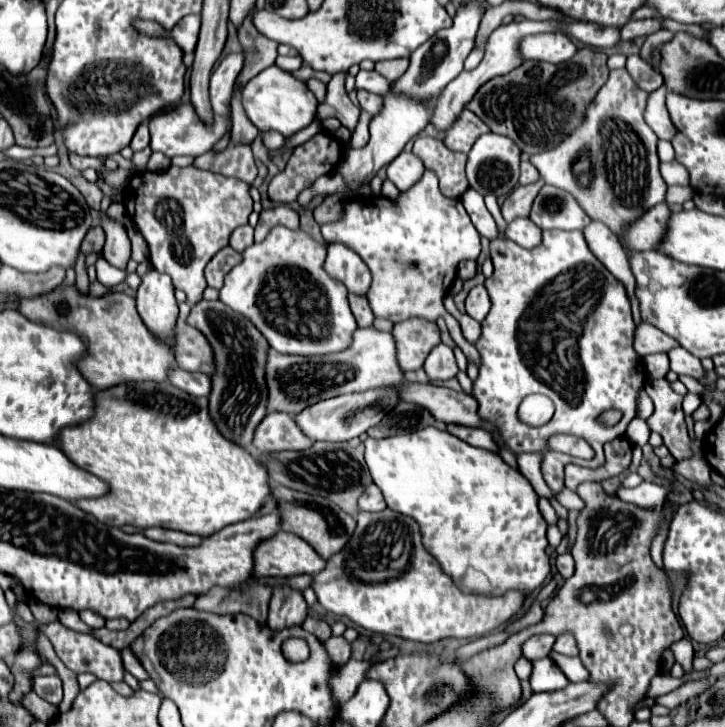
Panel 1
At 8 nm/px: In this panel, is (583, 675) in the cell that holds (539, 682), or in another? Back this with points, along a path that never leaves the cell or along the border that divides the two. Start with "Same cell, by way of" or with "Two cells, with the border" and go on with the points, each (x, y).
Two cells, with the border (549, 656), (555, 661), (555, 664), (558, 667), (560, 667), (560, 669), (564, 672), (564, 675), (568, 678), (569, 683)

